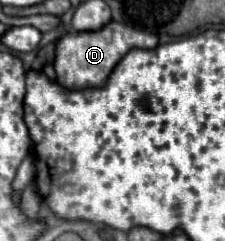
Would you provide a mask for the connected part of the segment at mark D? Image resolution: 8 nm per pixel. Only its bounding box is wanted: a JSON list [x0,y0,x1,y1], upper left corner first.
[54,22,158,88]

